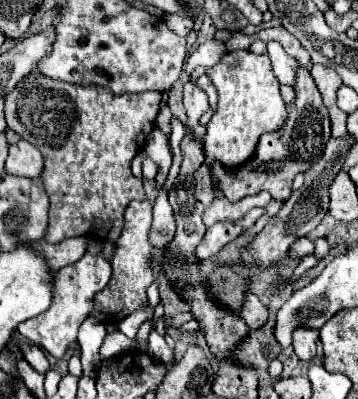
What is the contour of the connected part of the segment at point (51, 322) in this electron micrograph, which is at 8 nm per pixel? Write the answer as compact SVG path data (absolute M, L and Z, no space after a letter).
M86 253L74 265L68 265L68 267L56 271L56 297L52 299L50 309L42 315L36 315L34 319L20 323L18 333L22 337L30 339L32 343L36 343L38 347L44 347L56 359L64 357L68 347L72 343L76 343L82 321L94 309L94 295L106 287L106 283L110 281L110 275L112 275L110 263L102 255L92 255L92 253Z

